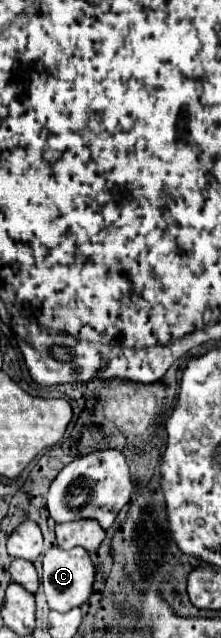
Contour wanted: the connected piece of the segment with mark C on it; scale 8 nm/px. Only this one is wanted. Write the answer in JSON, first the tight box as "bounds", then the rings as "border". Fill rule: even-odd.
{"bounds":[43,546,95,612],"border":[[[55,546],[43,556],[43,590],[51,610],[69,612],[73,608],[81,608],[93,592],[93,582],[95,582],[95,568],[85,550],[81,548],[61,550],[59,546]]]}

